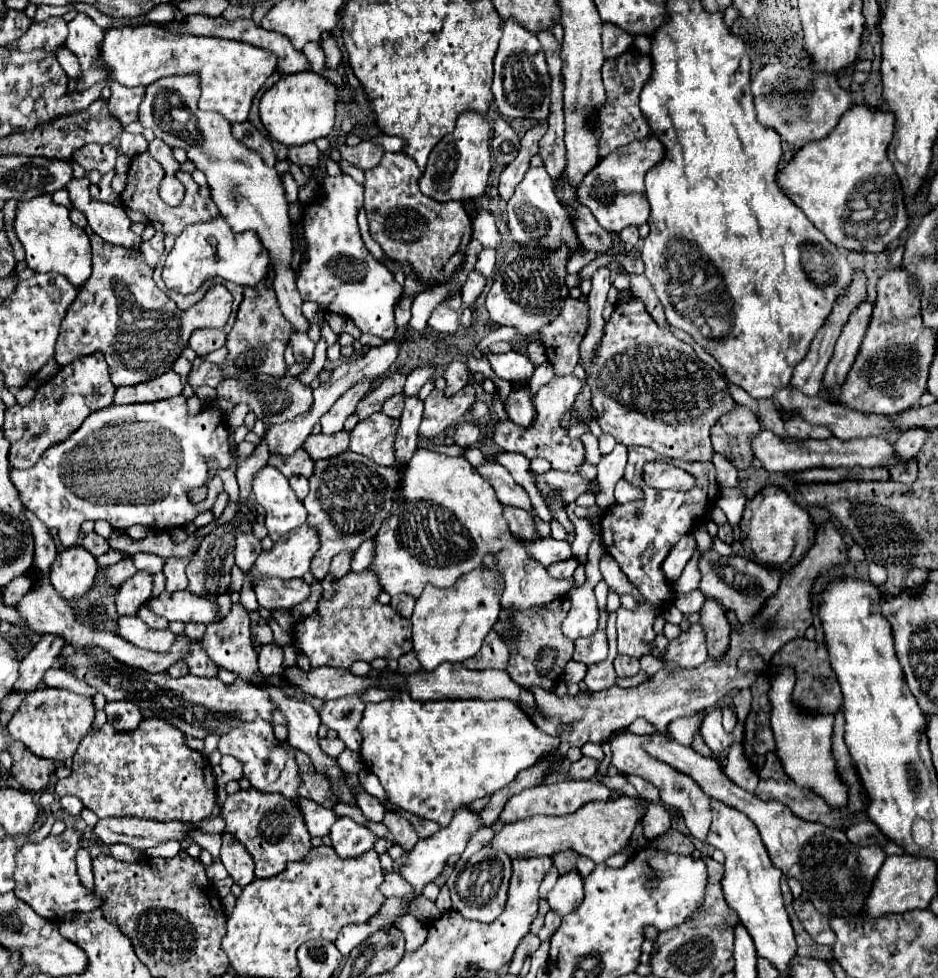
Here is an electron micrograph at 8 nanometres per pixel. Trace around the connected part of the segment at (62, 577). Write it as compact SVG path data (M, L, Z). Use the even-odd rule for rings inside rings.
M71 547L57 553L49 579L57 593L65 601L71 601L89 591L95 573L97 573L95 557L89 555L89 551L85 551L83 547Z

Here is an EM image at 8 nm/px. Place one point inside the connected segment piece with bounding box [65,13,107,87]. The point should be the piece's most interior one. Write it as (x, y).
(84, 35)

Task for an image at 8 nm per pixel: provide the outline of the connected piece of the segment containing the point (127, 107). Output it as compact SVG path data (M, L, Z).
M111 83L109 87L109 111L113 111L113 115L117 115L123 125L137 121L139 105L145 97L145 87L123 87L121 83Z

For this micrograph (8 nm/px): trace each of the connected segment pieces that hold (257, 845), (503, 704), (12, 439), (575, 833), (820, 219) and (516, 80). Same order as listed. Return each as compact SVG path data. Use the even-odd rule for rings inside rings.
M247 789L239 791L223 803L223 817L227 821L227 831L237 835L237 839L247 847L255 861L255 877L267 879L285 869L291 861L301 861L311 849L309 833L297 815L295 801L281 799L281 795L261 795L259 791Z
M401 695L399 699L399 705L395 705L395 701L383 701L379 705L371 705L371 707L365 707L365 713L363 713L363 719L359 723L359 733L363 737L363 743L361 743L361 757L363 757L363 763L365 767L369 767L381 781L381 787L385 789L385 795L391 803L399 805L401 809L409 811L409 813L415 813L419 817L425 817L425 819L431 819L435 823L439 823L441 827L445 827L455 809L465 805L465 803L471 803L483 795L491 795L499 789L503 789L507 783L511 783L519 771L531 767L533 763L537 763L537 759L541 759L547 751L555 749L557 747L557 737L551 737L547 733L543 733L541 729L537 729L537 725L531 721L531 717L521 709L517 707L517 703L509 703L509 701L471 701L471 699L443 699L443 701L427 701L425 705L423 703L411 703L411 695Z
M87 355L61 367L51 381L37 389L35 399L29 405L13 405L5 411L3 435L11 443L11 467L33 467L33 463L37 463L45 447L67 439L77 427L81 427L85 417L89 417L93 411L109 407L113 403L113 393L115 387L113 383L109 383L109 371L105 367L103 355Z
M619 795L611 797L607 801L595 801L585 803L581 809L577 809L571 815L563 817L545 817L545 815L533 815L515 823L503 825L501 831L495 833L495 837L485 845L485 849L503 851L511 859L529 859L529 857L553 857L557 851L573 849L579 855L591 857L595 863L603 863L607 857L621 851L621 847L631 839L631 833L637 825L637 821L645 815L649 801L637 803L637 799Z
M855 105L825 137L799 149L793 161L781 169L781 189L803 209L807 219L839 249L881 253L909 225L903 191L887 159L895 117L891 111Z
M513 19L503 21L503 35L495 55L493 97L499 113L509 119L531 117L535 121L549 115L549 71L543 55L543 47L537 37Z

